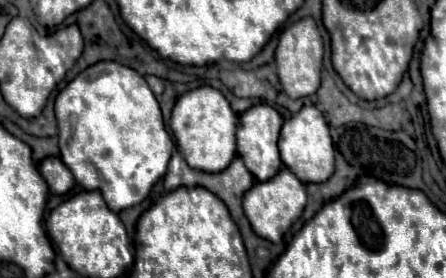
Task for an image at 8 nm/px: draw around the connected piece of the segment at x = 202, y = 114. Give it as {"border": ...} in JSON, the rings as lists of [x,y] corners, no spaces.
{"border":[[[204,85],[184,93],[176,101],[170,129],[176,137],[180,153],[184,155],[186,163],[192,169],[206,171],[206,173],[220,173],[236,157],[236,139],[234,139],[236,123],[238,123],[238,115],[232,111],[226,97],[218,89]]]}

